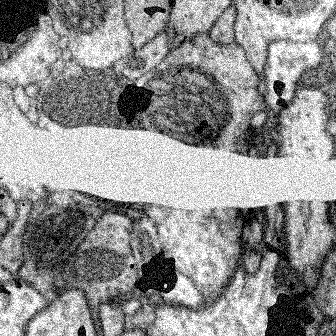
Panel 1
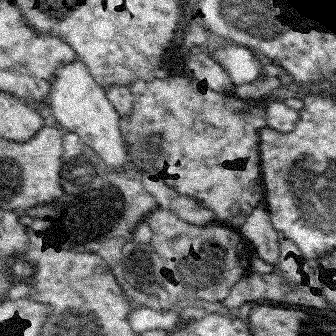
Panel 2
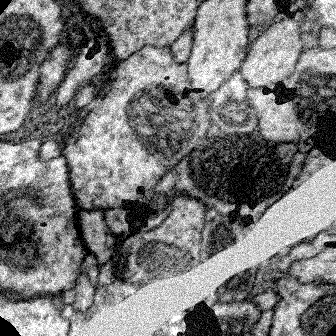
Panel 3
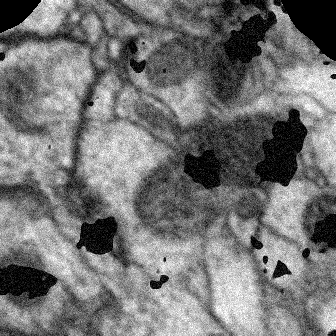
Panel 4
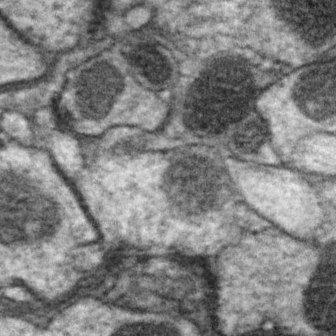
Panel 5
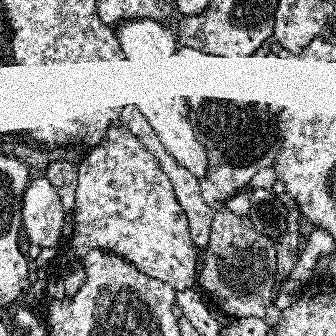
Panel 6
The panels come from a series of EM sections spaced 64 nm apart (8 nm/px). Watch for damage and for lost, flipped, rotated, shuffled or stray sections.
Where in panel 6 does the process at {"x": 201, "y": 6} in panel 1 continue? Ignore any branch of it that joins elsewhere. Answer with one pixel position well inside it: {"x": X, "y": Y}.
{"x": 149, "y": 48}

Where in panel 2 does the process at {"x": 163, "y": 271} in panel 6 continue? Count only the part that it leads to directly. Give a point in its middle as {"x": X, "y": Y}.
{"x": 205, "y": 141}

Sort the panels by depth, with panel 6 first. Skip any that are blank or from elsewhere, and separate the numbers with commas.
6, 2, 5, 3, 4, 1

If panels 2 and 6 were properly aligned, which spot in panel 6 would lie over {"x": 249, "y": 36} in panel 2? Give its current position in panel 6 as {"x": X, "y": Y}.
{"x": 16, "y": 209}

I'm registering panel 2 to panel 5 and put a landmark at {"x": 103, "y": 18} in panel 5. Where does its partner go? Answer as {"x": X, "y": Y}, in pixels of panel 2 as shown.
{"x": 172, "y": 332}

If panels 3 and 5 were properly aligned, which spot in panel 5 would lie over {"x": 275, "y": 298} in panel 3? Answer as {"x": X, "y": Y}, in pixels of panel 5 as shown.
{"x": 153, "y": 8}

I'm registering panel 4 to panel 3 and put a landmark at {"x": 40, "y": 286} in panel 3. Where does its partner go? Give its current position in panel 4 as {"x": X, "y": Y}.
{"x": 45, "y": 43}

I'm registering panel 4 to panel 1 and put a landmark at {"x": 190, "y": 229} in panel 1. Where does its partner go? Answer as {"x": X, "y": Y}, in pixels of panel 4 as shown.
{"x": 130, "y": 160}

